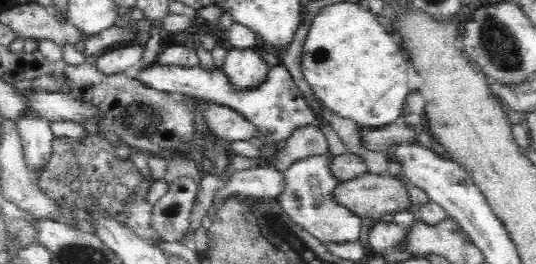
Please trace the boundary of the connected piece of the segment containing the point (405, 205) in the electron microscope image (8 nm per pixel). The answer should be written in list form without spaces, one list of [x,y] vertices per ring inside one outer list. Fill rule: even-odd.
[[[367,172],[361,177],[341,182],[335,190],[335,197],[343,207],[354,211],[361,220],[372,218],[376,221],[385,214],[398,214],[409,211],[413,207],[409,195],[408,182],[402,179],[395,179],[393,175],[385,173],[374,175]]]

